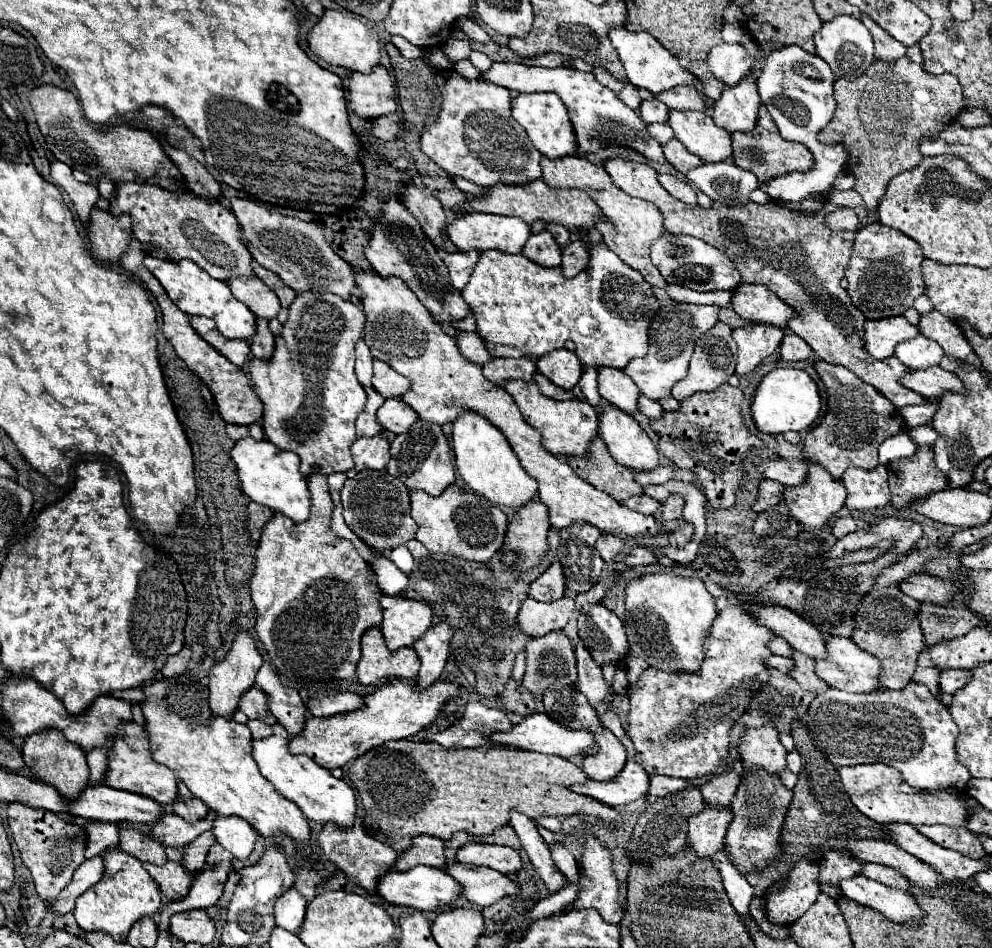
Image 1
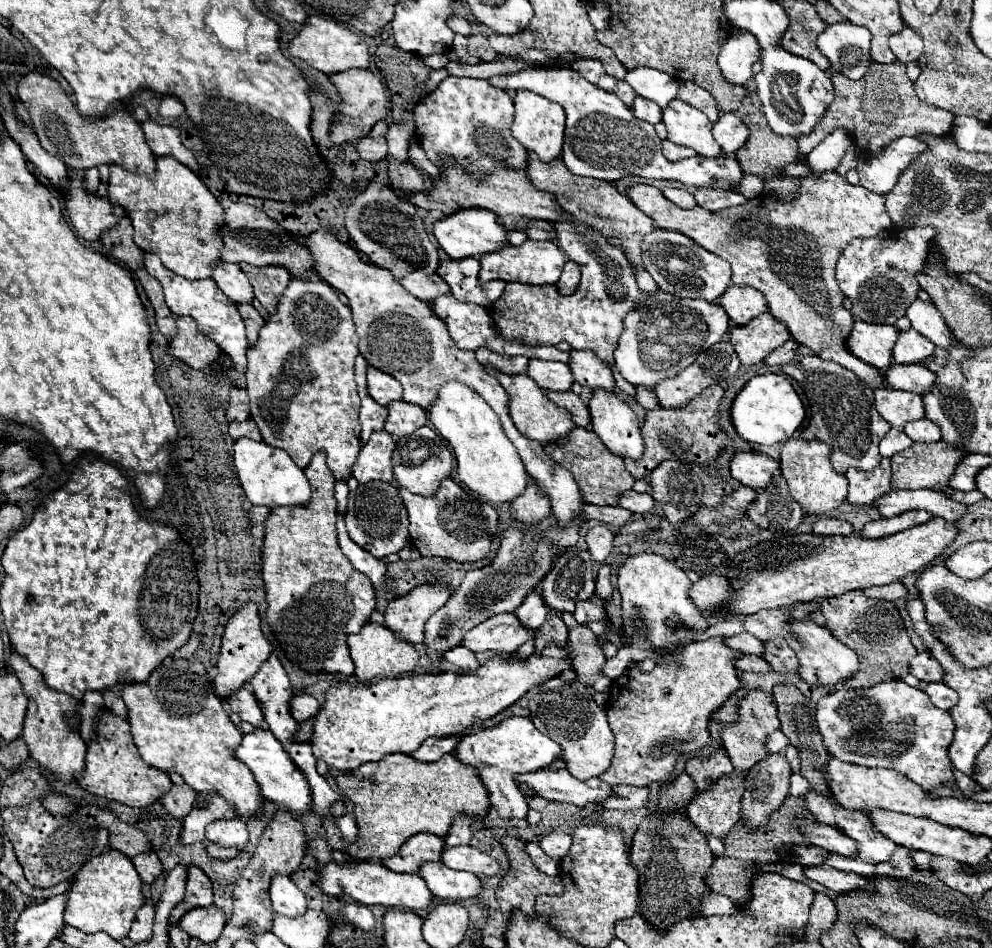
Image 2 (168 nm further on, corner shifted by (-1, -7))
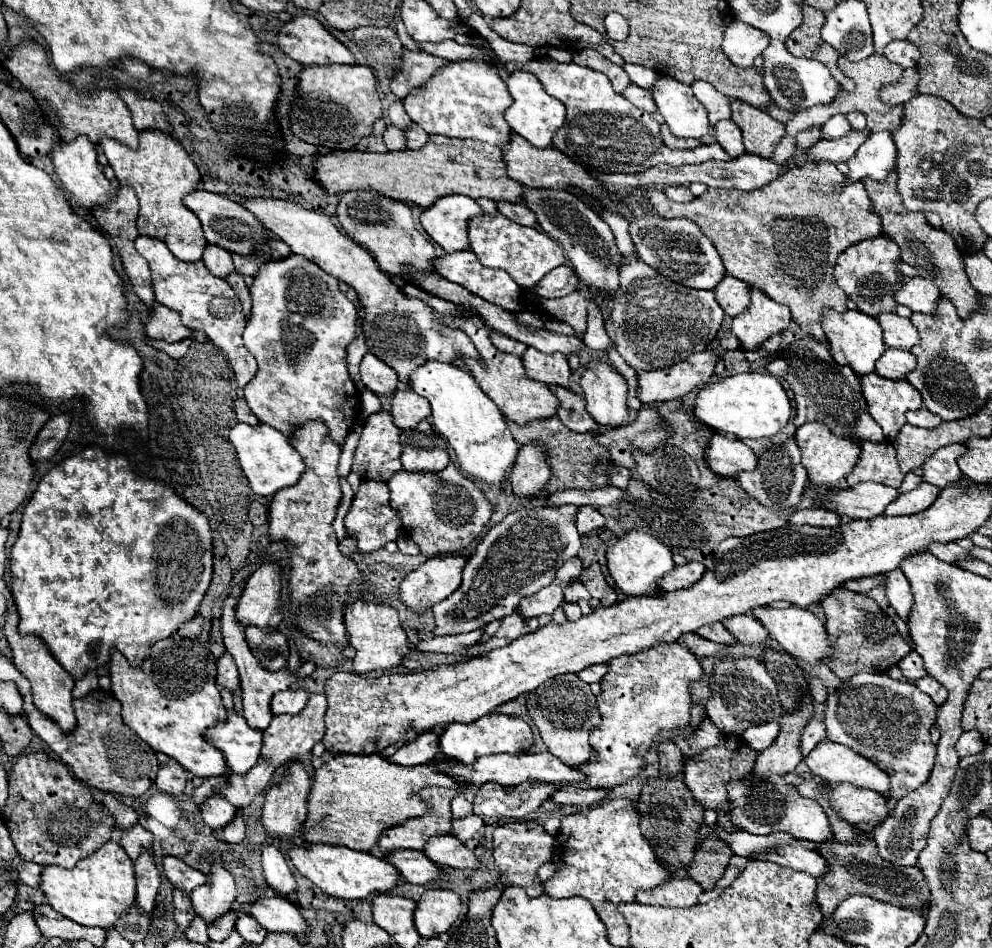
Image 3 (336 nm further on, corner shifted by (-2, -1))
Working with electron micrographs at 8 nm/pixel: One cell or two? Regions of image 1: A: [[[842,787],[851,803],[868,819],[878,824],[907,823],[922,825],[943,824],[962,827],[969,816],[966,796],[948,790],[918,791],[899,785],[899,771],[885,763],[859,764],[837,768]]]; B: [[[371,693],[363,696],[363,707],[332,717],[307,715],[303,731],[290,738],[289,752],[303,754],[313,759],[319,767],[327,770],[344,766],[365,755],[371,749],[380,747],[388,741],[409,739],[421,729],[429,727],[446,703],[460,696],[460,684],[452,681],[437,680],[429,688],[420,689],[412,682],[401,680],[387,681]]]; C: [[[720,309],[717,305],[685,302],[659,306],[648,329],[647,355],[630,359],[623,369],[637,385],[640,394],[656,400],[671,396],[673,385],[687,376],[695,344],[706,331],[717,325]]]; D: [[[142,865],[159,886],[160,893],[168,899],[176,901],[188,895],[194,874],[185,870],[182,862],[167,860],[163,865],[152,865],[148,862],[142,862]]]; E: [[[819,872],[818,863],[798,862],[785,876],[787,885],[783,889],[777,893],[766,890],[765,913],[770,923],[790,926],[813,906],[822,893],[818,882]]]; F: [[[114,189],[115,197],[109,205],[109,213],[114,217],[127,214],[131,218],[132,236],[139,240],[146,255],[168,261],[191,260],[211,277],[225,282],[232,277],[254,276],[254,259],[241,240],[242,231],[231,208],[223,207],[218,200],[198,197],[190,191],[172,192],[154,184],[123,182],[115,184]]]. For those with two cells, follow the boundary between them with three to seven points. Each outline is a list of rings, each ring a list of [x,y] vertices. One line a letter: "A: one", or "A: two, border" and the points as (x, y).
A: one
B: one
C: one
D: one
E: one
F: one

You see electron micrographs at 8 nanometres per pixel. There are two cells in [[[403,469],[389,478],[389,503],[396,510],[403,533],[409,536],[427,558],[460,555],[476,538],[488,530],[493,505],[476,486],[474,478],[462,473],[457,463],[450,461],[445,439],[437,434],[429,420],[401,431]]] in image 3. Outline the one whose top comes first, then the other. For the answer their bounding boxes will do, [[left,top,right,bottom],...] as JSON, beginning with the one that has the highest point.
[[401,420,450,472],[386,462,493,558]]

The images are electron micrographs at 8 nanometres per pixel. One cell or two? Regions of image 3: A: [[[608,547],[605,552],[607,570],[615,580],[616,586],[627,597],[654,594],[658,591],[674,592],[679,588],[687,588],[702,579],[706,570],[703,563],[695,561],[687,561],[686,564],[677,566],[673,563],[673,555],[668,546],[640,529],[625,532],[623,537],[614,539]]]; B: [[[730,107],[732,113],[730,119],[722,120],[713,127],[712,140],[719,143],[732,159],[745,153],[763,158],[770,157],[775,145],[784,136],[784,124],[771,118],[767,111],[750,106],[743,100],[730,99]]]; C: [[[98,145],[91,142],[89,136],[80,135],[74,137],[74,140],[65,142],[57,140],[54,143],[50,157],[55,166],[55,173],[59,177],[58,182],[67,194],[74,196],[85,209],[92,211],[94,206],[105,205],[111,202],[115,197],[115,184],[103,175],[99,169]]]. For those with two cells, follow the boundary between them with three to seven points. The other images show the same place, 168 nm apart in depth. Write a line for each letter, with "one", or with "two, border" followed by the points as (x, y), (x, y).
A: two, border (675, 564), (655, 583), (660, 590)
B: two, border (730, 118), (742, 135), (743, 147), (746, 152)
C: one

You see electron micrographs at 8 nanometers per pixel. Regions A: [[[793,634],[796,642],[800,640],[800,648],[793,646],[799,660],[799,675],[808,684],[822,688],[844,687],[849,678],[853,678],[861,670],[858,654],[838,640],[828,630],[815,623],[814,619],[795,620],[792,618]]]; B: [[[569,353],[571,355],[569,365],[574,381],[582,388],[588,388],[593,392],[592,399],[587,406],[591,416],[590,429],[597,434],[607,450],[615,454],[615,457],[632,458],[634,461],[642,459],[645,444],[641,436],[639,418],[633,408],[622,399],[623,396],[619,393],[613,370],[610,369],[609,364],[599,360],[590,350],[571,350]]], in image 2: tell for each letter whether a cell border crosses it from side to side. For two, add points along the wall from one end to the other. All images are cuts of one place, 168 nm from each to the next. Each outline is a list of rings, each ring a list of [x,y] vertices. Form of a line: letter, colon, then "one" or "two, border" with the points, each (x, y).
A: one
B: two, border (593, 393), (601, 389), (607, 393), (619, 394)

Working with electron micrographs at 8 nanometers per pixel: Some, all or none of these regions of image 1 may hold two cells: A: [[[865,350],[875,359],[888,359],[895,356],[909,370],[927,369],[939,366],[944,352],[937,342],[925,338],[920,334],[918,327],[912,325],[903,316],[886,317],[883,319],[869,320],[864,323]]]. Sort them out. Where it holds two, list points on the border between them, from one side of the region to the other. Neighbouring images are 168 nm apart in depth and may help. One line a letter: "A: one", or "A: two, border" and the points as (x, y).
A: two, border (919, 334), (902, 340), (894, 348), (894, 355)

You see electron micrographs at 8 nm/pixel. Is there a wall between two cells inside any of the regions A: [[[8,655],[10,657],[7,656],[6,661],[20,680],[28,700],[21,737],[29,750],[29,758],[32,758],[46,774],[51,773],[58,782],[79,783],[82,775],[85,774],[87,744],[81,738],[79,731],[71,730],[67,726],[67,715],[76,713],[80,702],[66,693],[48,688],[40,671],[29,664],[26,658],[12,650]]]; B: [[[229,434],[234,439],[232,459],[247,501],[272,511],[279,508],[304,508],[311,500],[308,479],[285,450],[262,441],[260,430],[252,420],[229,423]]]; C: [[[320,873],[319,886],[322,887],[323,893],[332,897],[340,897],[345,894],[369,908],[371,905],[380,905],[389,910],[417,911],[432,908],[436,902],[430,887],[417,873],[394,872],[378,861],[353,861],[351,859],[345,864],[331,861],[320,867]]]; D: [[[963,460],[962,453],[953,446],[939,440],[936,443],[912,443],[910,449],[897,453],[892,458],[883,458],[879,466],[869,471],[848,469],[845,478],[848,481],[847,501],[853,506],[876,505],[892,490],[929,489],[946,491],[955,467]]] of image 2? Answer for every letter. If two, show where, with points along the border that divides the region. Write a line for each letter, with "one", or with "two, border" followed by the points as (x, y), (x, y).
A: one
B: two, border (235, 441), (243, 436), (261, 441)
C: one
D: two, border (890, 459), (890, 474), (891, 488)

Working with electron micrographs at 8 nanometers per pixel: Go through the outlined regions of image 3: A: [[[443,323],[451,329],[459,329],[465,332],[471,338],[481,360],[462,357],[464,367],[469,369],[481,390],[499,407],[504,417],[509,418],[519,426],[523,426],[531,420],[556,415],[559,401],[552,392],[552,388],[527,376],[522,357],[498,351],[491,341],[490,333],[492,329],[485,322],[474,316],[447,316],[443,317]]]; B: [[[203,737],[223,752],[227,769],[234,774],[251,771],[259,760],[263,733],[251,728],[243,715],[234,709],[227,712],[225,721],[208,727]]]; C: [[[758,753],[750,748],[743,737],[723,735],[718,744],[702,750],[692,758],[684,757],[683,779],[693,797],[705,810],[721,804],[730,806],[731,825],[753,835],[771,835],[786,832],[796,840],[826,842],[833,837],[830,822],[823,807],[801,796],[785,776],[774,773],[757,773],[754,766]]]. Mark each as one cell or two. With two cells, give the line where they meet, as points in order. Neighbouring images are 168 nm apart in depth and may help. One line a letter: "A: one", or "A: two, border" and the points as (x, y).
A: one
B: one
C: two, border (754, 769), (747, 771), (740, 778), (731, 779), (726, 784), (726, 799), (728, 802)

